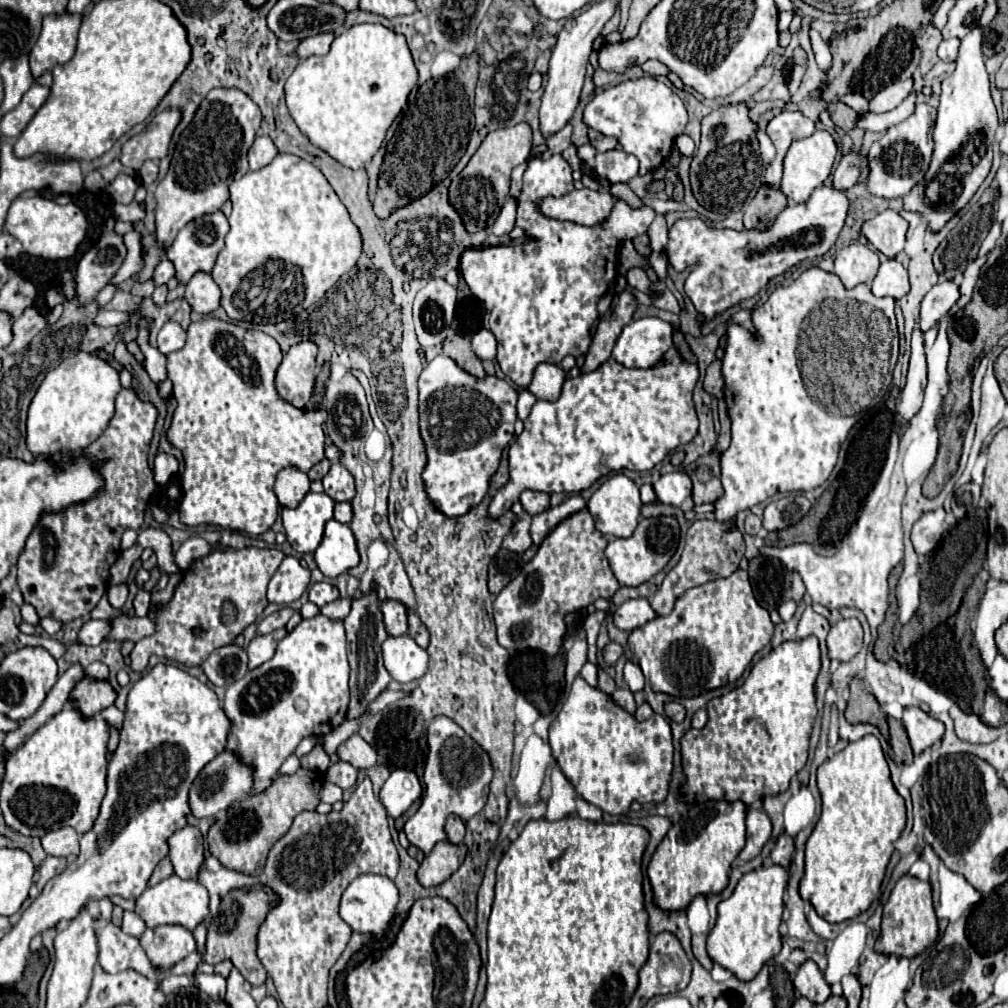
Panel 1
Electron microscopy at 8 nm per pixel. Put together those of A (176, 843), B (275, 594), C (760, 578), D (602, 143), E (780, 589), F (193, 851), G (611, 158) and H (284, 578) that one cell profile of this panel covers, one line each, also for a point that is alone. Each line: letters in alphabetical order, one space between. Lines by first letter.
A F
B H
C E
D
G

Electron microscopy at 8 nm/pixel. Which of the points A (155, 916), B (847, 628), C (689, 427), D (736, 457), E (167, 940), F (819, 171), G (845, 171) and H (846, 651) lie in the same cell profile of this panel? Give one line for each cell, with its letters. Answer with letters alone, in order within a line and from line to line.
A
B H
C
D
E
F
G

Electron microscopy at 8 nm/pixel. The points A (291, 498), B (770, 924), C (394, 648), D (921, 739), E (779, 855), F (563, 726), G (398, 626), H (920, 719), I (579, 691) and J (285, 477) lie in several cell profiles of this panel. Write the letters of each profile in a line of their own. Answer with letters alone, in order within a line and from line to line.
A J
B
C
D H
E
F I
G

